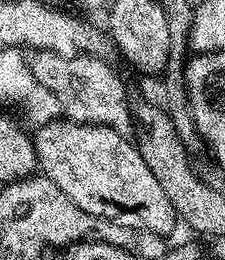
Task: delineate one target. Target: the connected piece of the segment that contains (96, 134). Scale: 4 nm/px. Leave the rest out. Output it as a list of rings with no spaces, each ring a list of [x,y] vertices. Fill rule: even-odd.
[[[68,119],[49,121],[36,131],[38,133],[34,132],[32,139],[40,172],[51,179],[67,195],[67,199],[75,203],[75,207],[82,208],[89,215],[131,227],[142,234],[154,233],[164,238],[168,238],[169,232],[179,225],[175,207],[171,207],[171,199],[167,199],[163,187],[159,187],[159,179],[151,175],[151,167],[147,167],[140,149],[126,134],[116,133],[114,129],[102,125],[81,125],[78,121]]]

